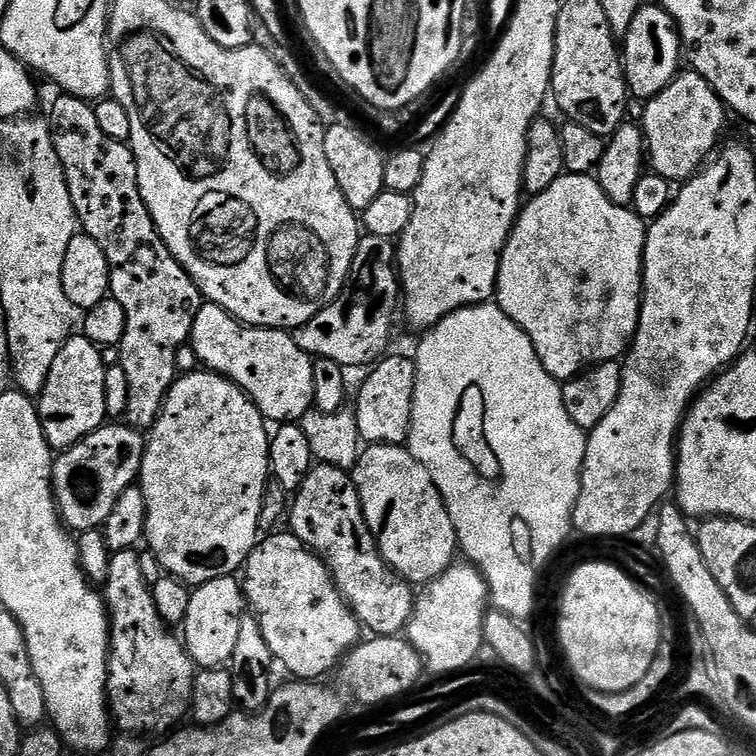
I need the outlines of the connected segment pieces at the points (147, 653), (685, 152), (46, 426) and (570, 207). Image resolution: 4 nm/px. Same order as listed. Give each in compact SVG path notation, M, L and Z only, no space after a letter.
M135 551L117 552L113 555L110 574L106 583L102 588L102 595L108 605L110 613L110 651L108 653L108 706L110 715L114 721L115 727L124 731L124 734L131 734L136 738L145 738L144 736L156 736L159 732L168 734L179 725L179 720L183 716L187 717L192 711L192 691L194 690L194 682L196 681L197 667L193 664L192 659L188 657L188 650L184 646L183 639L179 635L176 636L167 628L165 617L160 614L160 607L154 602L152 597L152 589L146 578L143 577L142 570L139 568L139 555Z
M684 70L647 101L644 108L642 131L651 171L669 182L691 180L721 143L726 113L724 101L695 70Z
M73 334L69 340L62 346L62 350L58 350L58 358L54 358L54 366L50 366L50 374L46 378L46 386L40 391L38 397L38 407L40 410L40 421L42 422L42 430L44 437L48 440L48 447L53 450L67 450L74 447L80 440L85 440L87 436L94 430L104 427L109 419L108 411L106 410L106 374L108 373L107 366L102 362L102 354L100 349L94 342L90 342L83 334Z
M565 174L550 186L546 186L544 192L537 192L531 197L532 201L525 203L516 217L516 225L508 235L508 241L504 247L504 253L498 266L498 278L496 279L495 303L504 313L515 322L532 340L534 350L542 362L542 366L556 380L567 382L573 380L581 372L595 368L598 364L611 364L619 361L632 347L632 339L640 325L640 301L644 298L644 238L646 224L636 215L631 207L623 204L614 204L612 199L602 190L599 180L595 175L573 176Z

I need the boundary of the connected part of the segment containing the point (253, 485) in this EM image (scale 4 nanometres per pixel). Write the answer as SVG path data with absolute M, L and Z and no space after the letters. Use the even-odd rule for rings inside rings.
M197 370L181 375L172 383L164 399L164 410L150 429L138 487L146 498L147 551L156 556L163 571L189 586L199 586L214 578L236 576L247 565L248 556L261 539L260 519L264 491L268 489L270 469L268 446L270 428L256 403L234 382L217 372Z

